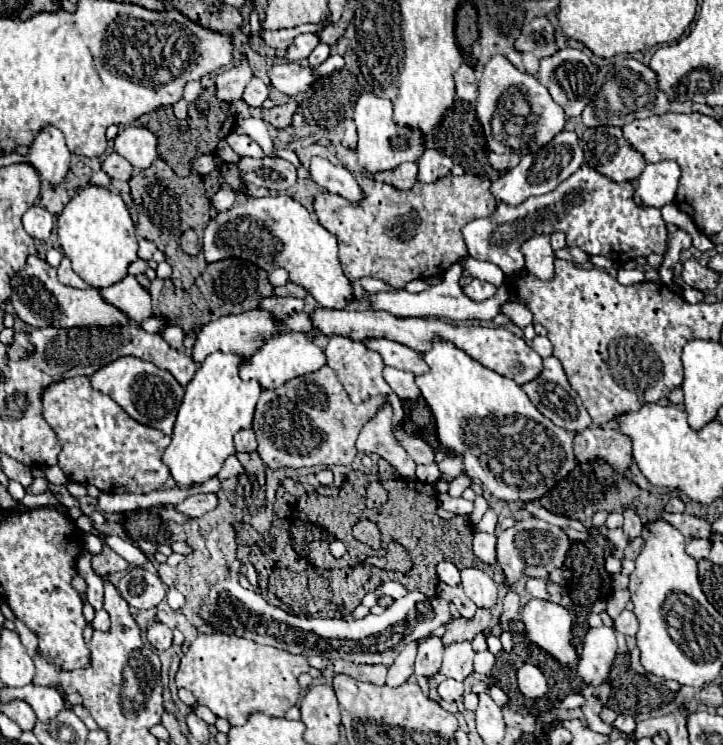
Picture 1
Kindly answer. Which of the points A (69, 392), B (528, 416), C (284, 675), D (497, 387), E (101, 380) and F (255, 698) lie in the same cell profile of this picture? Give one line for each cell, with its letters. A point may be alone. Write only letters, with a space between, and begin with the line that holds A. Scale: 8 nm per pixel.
A
B D
C F
E

